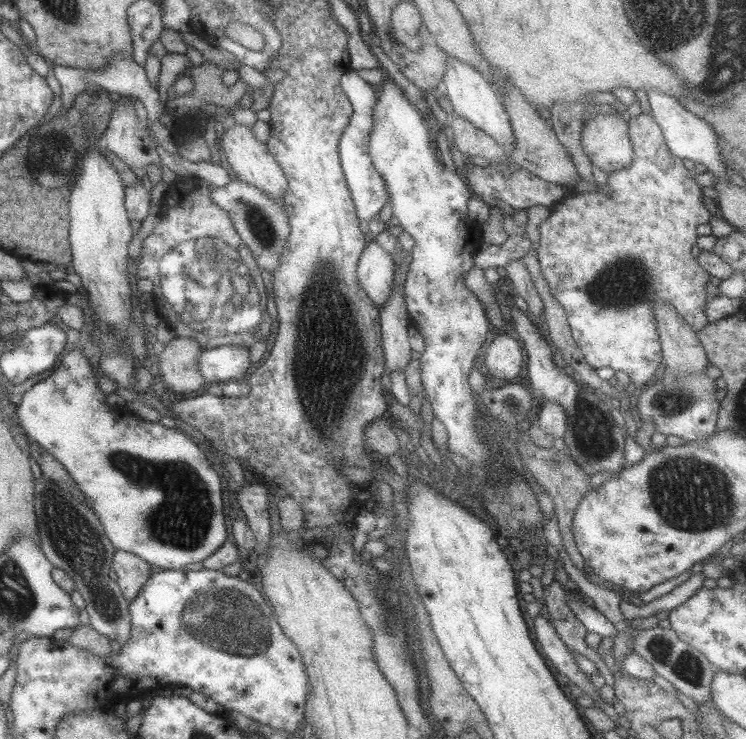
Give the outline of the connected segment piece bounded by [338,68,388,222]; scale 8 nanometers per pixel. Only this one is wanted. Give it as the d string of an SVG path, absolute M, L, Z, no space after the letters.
M349 69L340 76L340 87L351 103L351 116L339 138L338 155L342 174L350 193L351 201L358 220L368 222L378 216L379 211L387 202L388 193L377 170L373 168L368 152L369 133L373 127L373 105L375 105L375 90L360 78L355 70Z

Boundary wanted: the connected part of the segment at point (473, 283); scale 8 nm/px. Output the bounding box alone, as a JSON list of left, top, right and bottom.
[464,267,503,328]

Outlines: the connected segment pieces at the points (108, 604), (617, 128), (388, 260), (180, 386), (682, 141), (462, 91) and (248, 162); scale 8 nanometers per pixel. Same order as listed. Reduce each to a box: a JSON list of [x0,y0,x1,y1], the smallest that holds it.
[[33,477,130,645],[579,112,633,175],[357,239,394,310],[157,336,207,395],[646,90,727,181],[441,54,515,149],[220,123,287,203]]

